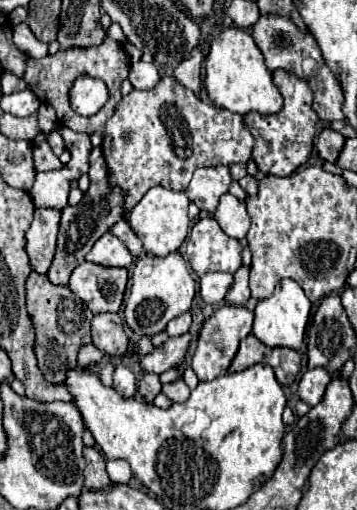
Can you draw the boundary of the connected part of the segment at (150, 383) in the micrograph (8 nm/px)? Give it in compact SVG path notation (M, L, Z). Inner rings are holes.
M145 373L143 379L141 379L141 383L139 383L139 393L141 393L141 397L151 403L159 391L161 391L159 375L155 375L155 373Z

